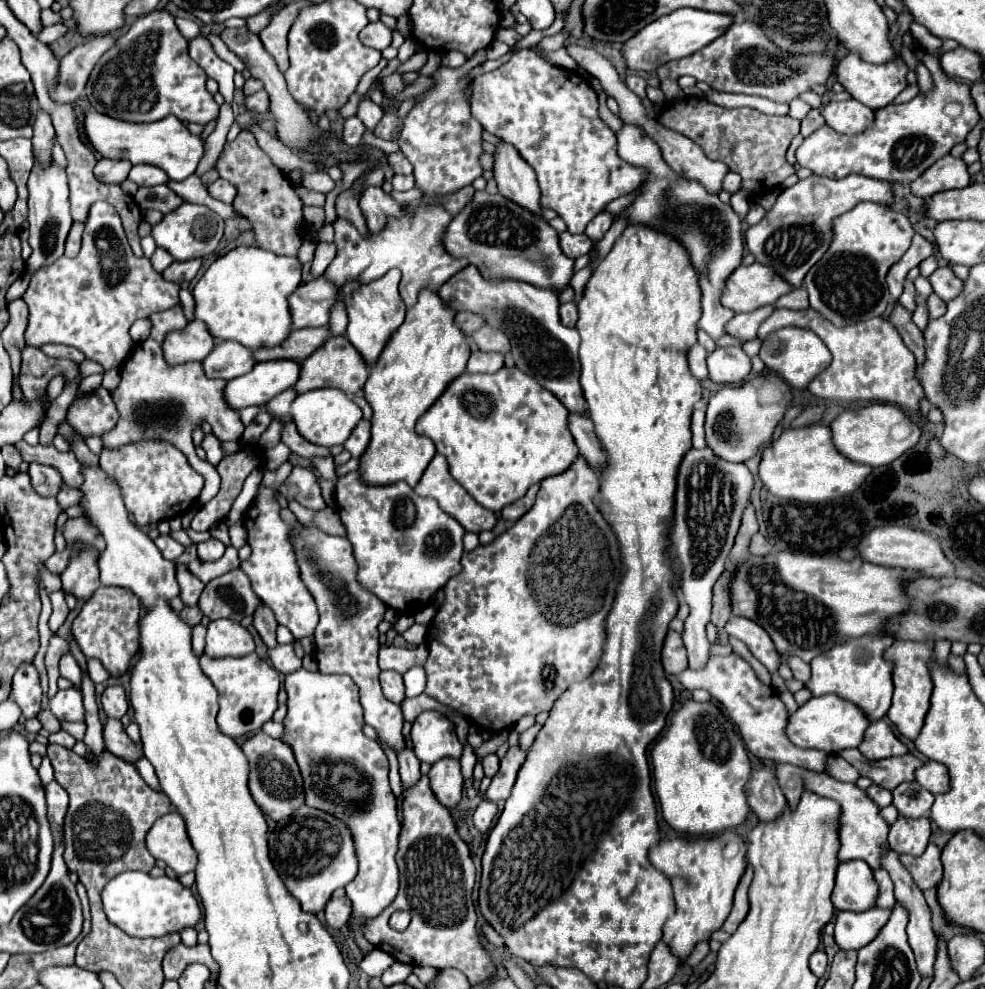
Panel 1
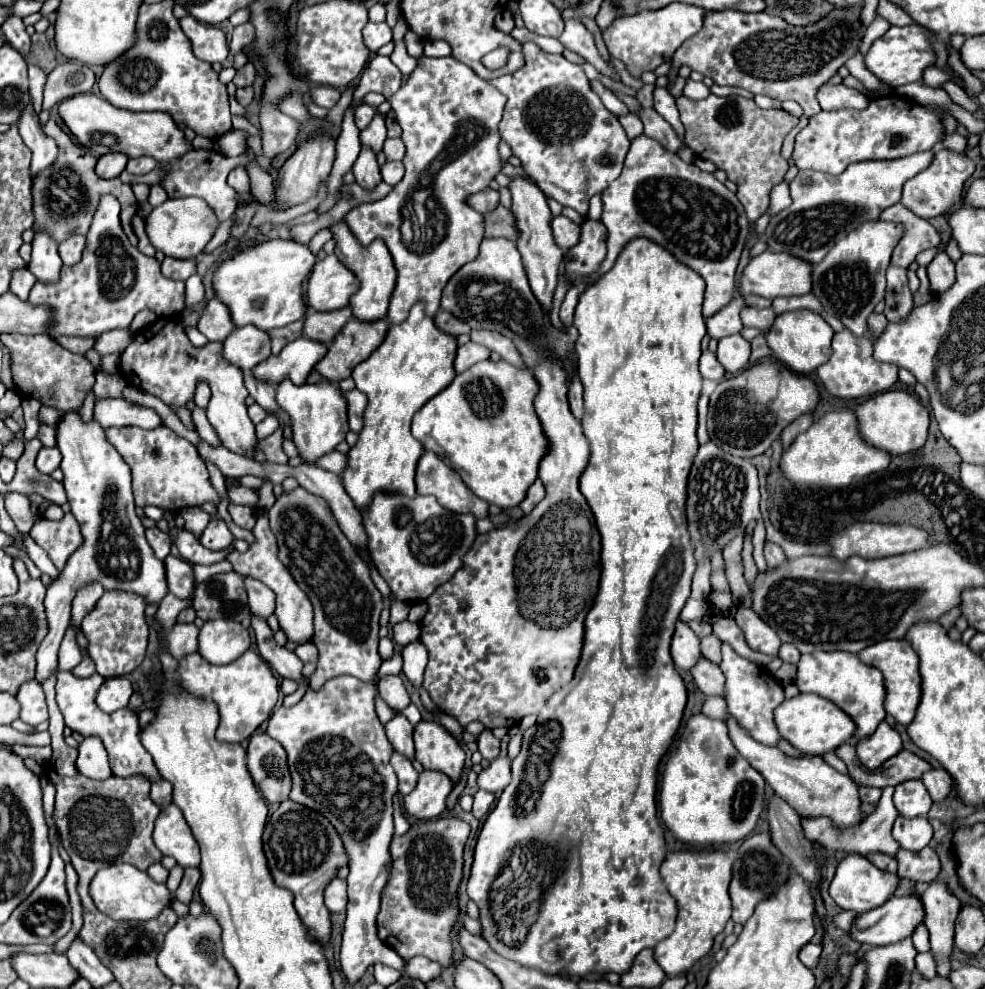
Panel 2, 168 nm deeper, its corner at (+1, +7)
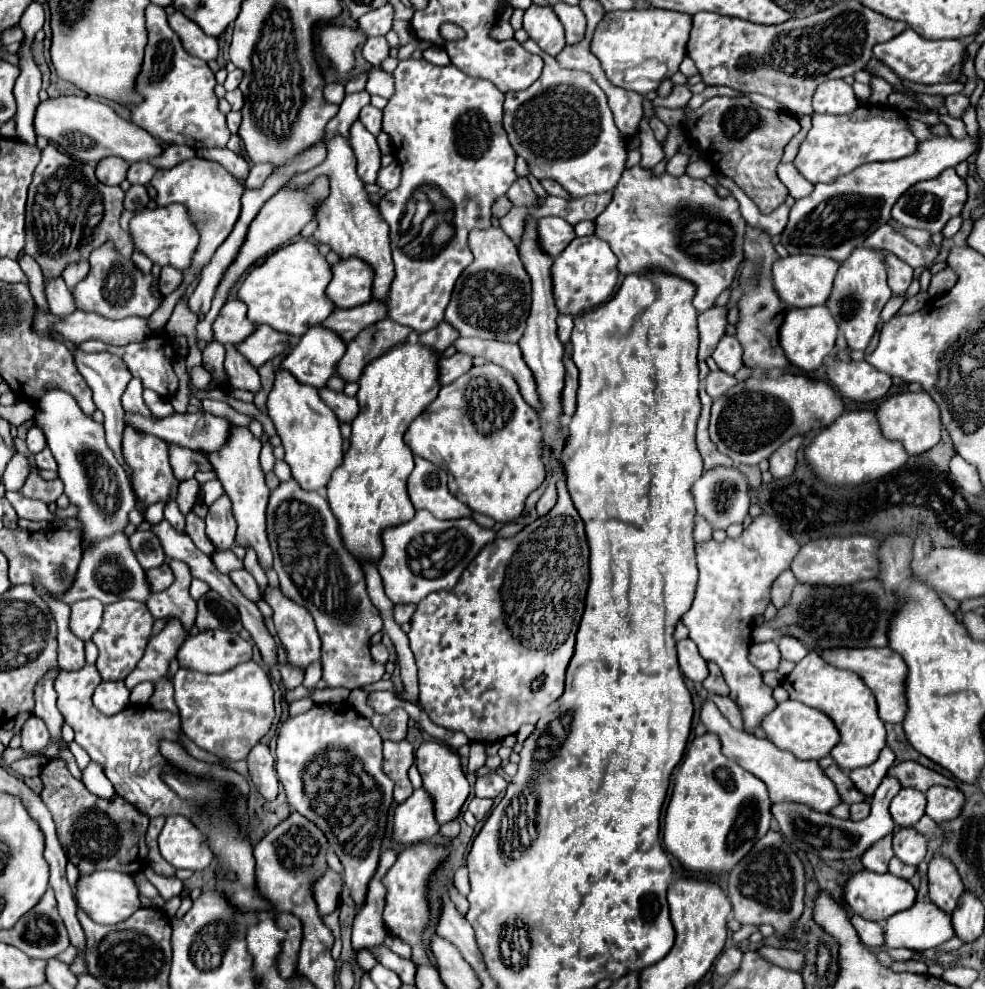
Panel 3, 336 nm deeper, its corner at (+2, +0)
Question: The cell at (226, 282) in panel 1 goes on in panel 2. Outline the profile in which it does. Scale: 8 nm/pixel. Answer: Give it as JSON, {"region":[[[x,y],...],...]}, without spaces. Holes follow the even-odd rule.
{"region":[[[280,238],[264,240],[224,260],[212,276],[212,288],[216,298],[228,306],[234,326],[252,324],[268,332],[302,318],[304,304],[300,284],[312,272],[314,262],[314,254],[304,244]]]}

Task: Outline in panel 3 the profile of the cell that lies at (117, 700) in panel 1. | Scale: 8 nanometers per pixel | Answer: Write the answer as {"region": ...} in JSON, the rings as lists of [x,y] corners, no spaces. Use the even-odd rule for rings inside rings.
{"region":[[[101,681],[93,693],[95,707],[105,715],[115,715],[129,705],[129,689],[123,681]]]}

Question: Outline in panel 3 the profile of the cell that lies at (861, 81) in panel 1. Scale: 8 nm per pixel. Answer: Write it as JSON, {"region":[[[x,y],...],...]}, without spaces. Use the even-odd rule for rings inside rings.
{"region":[[[905,29],[891,41],[875,45],[873,55],[885,65],[889,65],[903,79],[925,85],[953,83],[959,81],[963,73],[963,63],[967,61],[967,45],[961,39],[925,39],[913,29]]]}

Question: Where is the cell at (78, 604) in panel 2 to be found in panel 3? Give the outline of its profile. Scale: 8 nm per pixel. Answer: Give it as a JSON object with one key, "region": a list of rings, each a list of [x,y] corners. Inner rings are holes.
{"region":[[[87,599],[87,601],[77,601],[71,605],[71,619],[69,619],[69,629],[81,637],[83,641],[91,641],[93,633],[101,625],[101,615],[103,615],[103,603],[97,599]]]}

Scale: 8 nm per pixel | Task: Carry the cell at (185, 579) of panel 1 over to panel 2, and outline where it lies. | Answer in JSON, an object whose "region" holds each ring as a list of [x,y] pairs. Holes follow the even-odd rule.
{"region":[[[168,556],[164,560],[164,566],[166,566],[166,578],[168,578],[168,590],[182,598],[182,600],[188,600],[192,598],[194,594],[194,588],[196,588],[196,580],[194,580],[194,568],[190,562],[182,560],[182,558],[176,558],[176,556]]]}

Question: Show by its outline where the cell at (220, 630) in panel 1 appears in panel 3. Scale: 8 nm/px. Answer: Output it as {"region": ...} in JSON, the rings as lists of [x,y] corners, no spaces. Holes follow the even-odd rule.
{"region":[[[203,631],[187,637],[177,651],[177,663],[183,669],[201,673],[225,673],[239,663],[251,661],[253,647],[231,631]]]}

